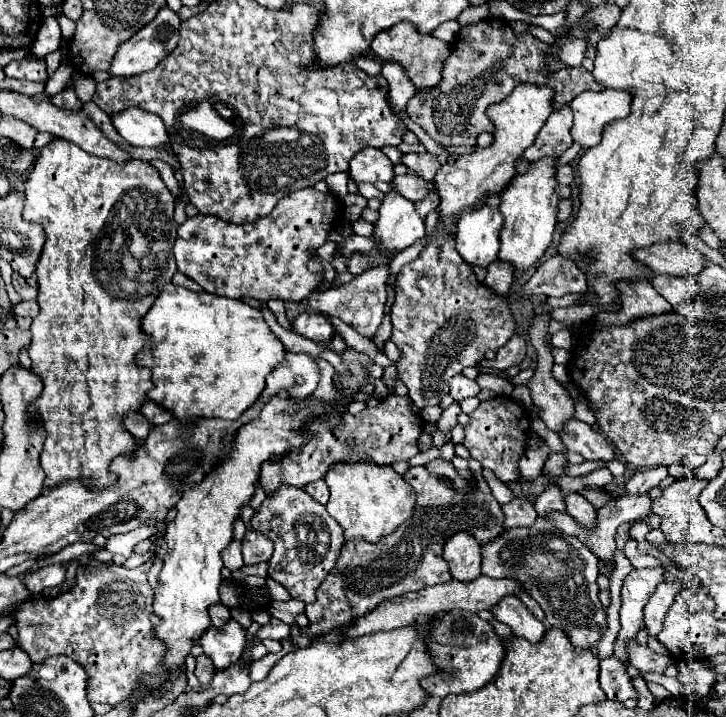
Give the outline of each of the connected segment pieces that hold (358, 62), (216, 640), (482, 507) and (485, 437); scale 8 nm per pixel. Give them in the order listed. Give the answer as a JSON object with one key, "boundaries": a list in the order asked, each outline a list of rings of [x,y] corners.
{"boundaries":[[[[359,56],[354,59],[354,64],[362,69],[363,71],[367,72],[370,76],[376,76],[381,73],[382,63],[378,59],[373,59],[371,57],[366,56]]],[[[235,620],[227,622],[223,628],[211,628],[211,632],[207,632],[203,640],[199,640],[215,670],[225,670],[235,664],[245,650],[245,642],[247,632]]],[[[425,466],[409,468],[403,478],[413,486],[417,494],[415,516],[403,524],[403,528],[397,528],[391,536],[379,540],[379,544],[367,544],[363,540],[345,542],[335,568],[317,590],[317,600],[305,606],[309,626],[301,630],[303,636],[315,638],[323,632],[331,632],[359,616],[365,616],[383,600],[451,580],[451,576],[443,572],[441,550],[443,542],[453,532],[469,530],[481,544],[503,532],[501,506],[493,498],[485,480],[479,482],[477,492],[463,494],[439,482],[439,476],[427,472]]],[[[497,396],[493,400],[481,402],[479,408],[469,414],[469,424],[465,426],[465,440],[463,446],[471,452],[471,456],[481,462],[483,468],[489,468],[495,472],[495,476],[501,482],[511,482],[519,478],[517,462],[521,454],[525,452],[527,434],[529,434],[529,418],[525,416],[523,408],[513,402],[511,398]]]]}

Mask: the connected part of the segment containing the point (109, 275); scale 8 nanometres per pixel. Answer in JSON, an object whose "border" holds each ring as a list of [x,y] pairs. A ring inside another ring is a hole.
{"border":[[[55,136],[45,148],[41,148],[41,156],[39,156],[37,164],[33,166],[31,174],[25,180],[23,220],[41,224],[45,234],[47,234],[47,242],[43,246],[39,262],[35,266],[37,284],[39,284],[37,304],[39,304],[41,312],[39,312],[37,318],[33,318],[33,324],[31,324],[33,338],[31,338],[31,344],[29,344],[29,356],[31,356],[31,362],[33,362],[31,368],[35,368],[37,376],[41,376],[43,392],[35,402],[29,404],[29,418],[35,418],[35,420],[29,420],[29,422],[33,426],[43,426],[43,430],[47,432],[45,434],[45,444],[43,444],[43,450],[41,450],[41,466],[43,466],[43,470],[47,474],[45,488],[49,488],[49,490],[63,484],[63,482],[71,482],[71,480],[79,480],[91,492],[109,488],[119,480],[119,476],[109,470],[111,462],[117,456],[127,456],[131,460],[135,458],[135,452],[137,452],[139,444],[137,444],[137,438],[123,426],[123,420],[125,420],[125,416],[129,412],[139,412],[141,410],[143,402],[147,400],[147,392],[153,388],[151,370],[137,366],[135,356],[145,348],[145,344],[149,340],[149,336],[141,328],[141,322],[143,322],[145,314],[151,310],[151,306],[155,304],[155,300],[161,294],[163,286],[169,284],[173,274],[177,272],[177,264],[175,264],[175,256],[173,256],[173,244],[175,244],[175,238],[177,238],[177,222],[173,220],[175,200],[177,198],[165,186],[165,182],[161,180],[157,168],[153,168],[149,162],[143,162],[143,160],[115,162],[115,160],[99,158],[99,156],[87,154],[79,146],[71,144],[69,140],[55,138]]]}

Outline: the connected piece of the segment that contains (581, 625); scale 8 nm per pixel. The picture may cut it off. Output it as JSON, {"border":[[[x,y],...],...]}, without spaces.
{"border":[[[555,482],[545,486],[545,492],[535,500],[535,510],[537,510],[537,522],[529,528],[511,528],[503,532],[497,540],[489,542],[483,546],[483,574],[491,578],[515,578],[525,584],[525,590],[529,596],[533,596],[539,606],[545,612],[545,620],[553,628],[561,628],[567,638],[571,640],[573,646],[583,648],[583,650],[595,650],[595,644],[601,640],[603,632],[607,630],[607,612],[599,602],[599,586],[597,586],[597,576],[599,576],[599,560],[595,560],[595,554],[589,548],[583,548],[579,540],[573,540],[571,536],[563,536],[549,520],[543,516],[551,510],[561,510],[563,508],[563,498],[559,496],[559,488]]]}

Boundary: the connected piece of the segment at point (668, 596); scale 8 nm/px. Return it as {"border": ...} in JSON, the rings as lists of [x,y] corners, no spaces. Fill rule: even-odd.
{"border":[[[661,582],[657,586],[657,590],[651,594],[647,606],[643,608],[645,614],[645,626],[647,626],[647,634],[649,636],[657,636],[663,630],[663,620],[667,610],[673,604],[675,594],[683,588],[681,582]]]}

